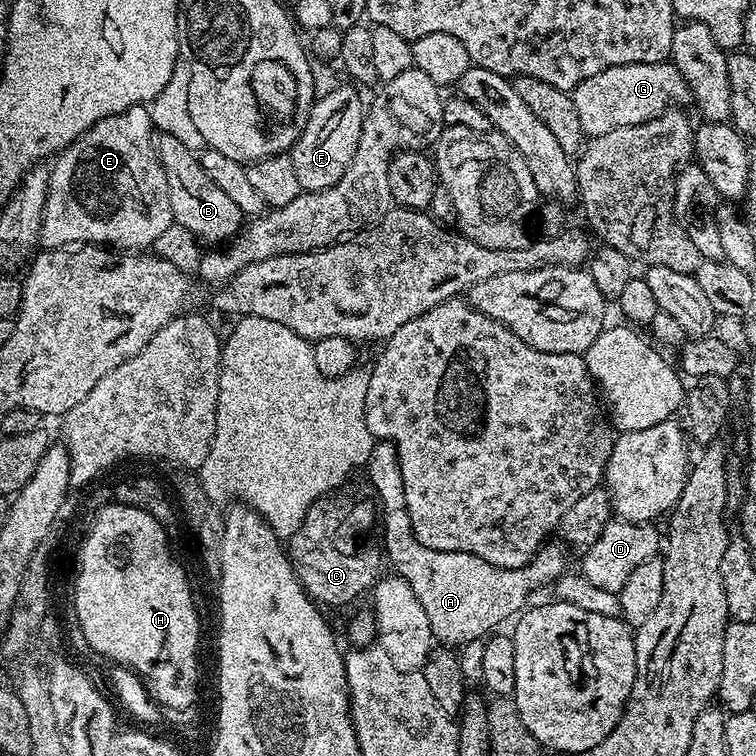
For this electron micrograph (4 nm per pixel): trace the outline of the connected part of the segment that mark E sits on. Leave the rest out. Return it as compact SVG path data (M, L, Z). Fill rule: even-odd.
M145 105L130 106L125 112L102 118L90 130L86 130L75 140L70 147L64 149L51 161L49 174L49 190L46 194L44 217L41 220L39 243L45 249L63 248L65 246L79 246L81 244L98 244L111 246L116 250L148 250L151 249L154 238L159 238L166 226L173 224L172 211L170 210L170 194L166 186L166 174L158 162L156 145L154 143L154 129L149 109Z

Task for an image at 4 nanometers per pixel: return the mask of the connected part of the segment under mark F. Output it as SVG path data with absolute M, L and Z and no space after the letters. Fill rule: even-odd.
M332 88L325 96L323 93L313 103L306 126L290 149L294 174L298 174L298 182L305 192L334 186L346 174L346 166L354 162L354 150L358 150L358 138L362 138L366 104L360 101L357 89L352 88Z

